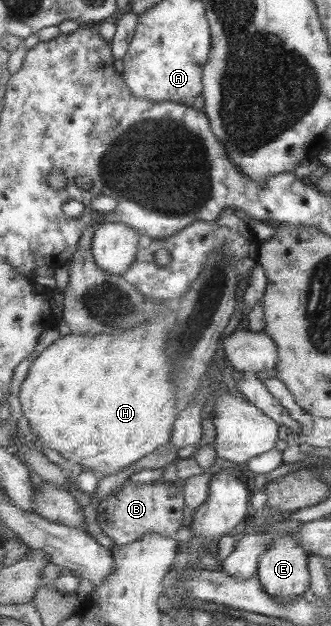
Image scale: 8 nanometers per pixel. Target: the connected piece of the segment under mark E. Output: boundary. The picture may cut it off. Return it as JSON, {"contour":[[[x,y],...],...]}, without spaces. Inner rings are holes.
{"contour":[[[293,536],[279,537],[277,541],[271,544],[269,552],[265,552],[259,575],[265,590],[279,602],[287,604],[291,600],[297,600],[299,596],[305,596],[311,590],[311,570],[309,568],[309,552],[299,546],[299,541]]]}

